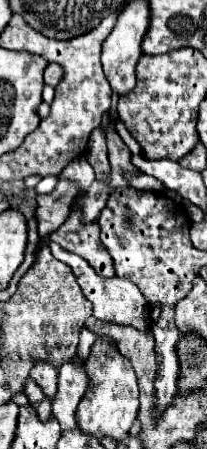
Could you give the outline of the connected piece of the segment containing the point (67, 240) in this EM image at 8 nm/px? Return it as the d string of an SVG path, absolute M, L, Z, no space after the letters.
M72 211L68 215L66 223L62 223L60 229L50 235L50 239L54 243L58 243L62 249L84 257L94 267L94 271L98 275L112 277L114 275L114 265L112 265L110 253L100 243L98 223L82 225L78 217L80 217L80 211Z

